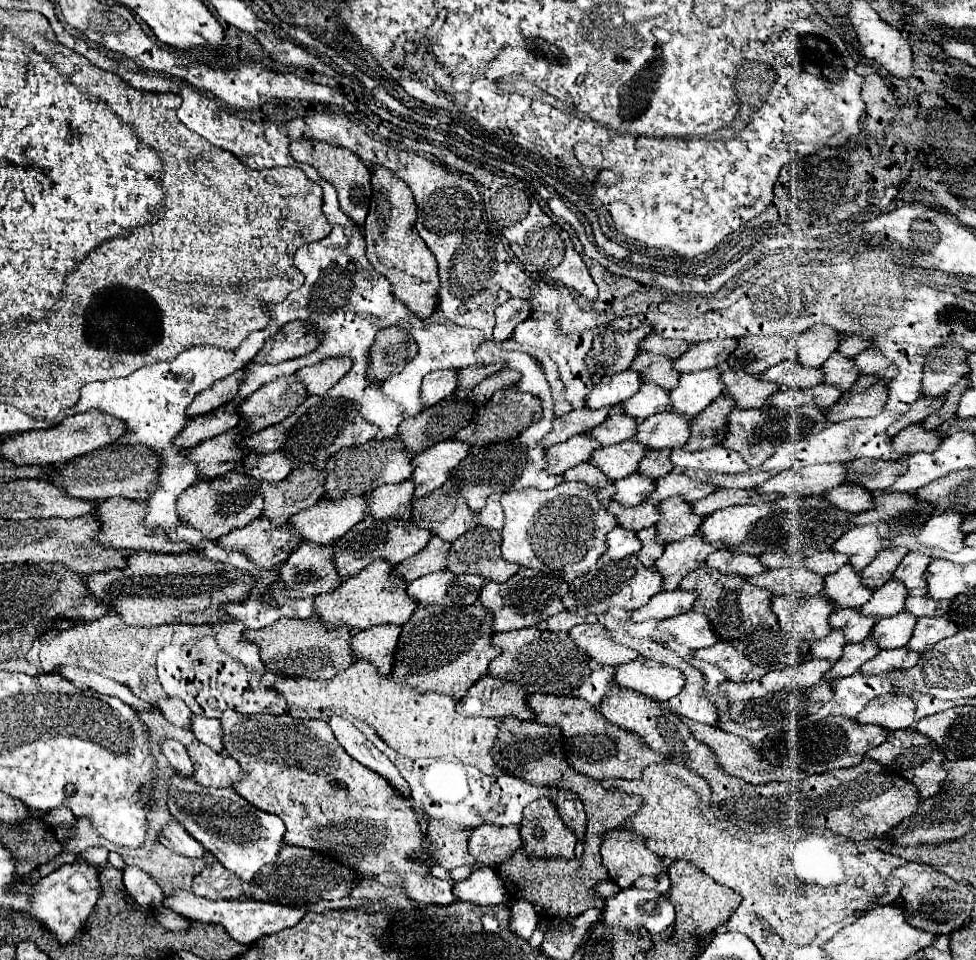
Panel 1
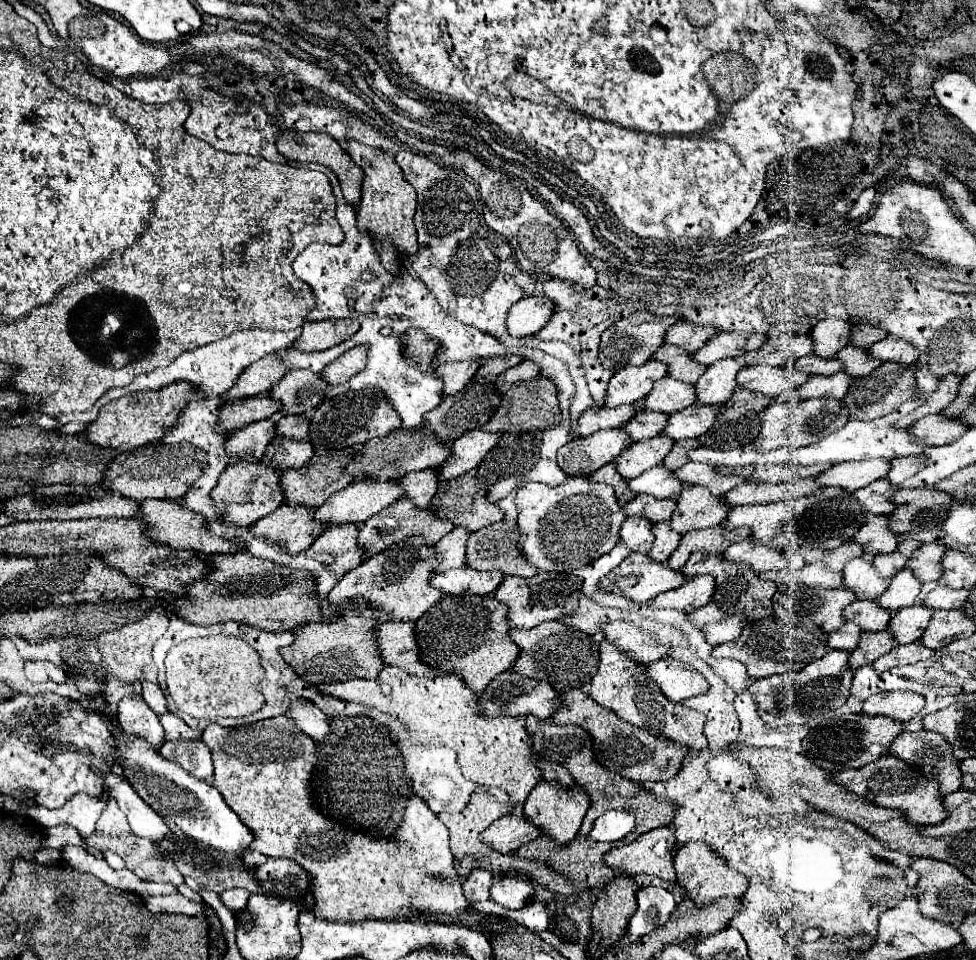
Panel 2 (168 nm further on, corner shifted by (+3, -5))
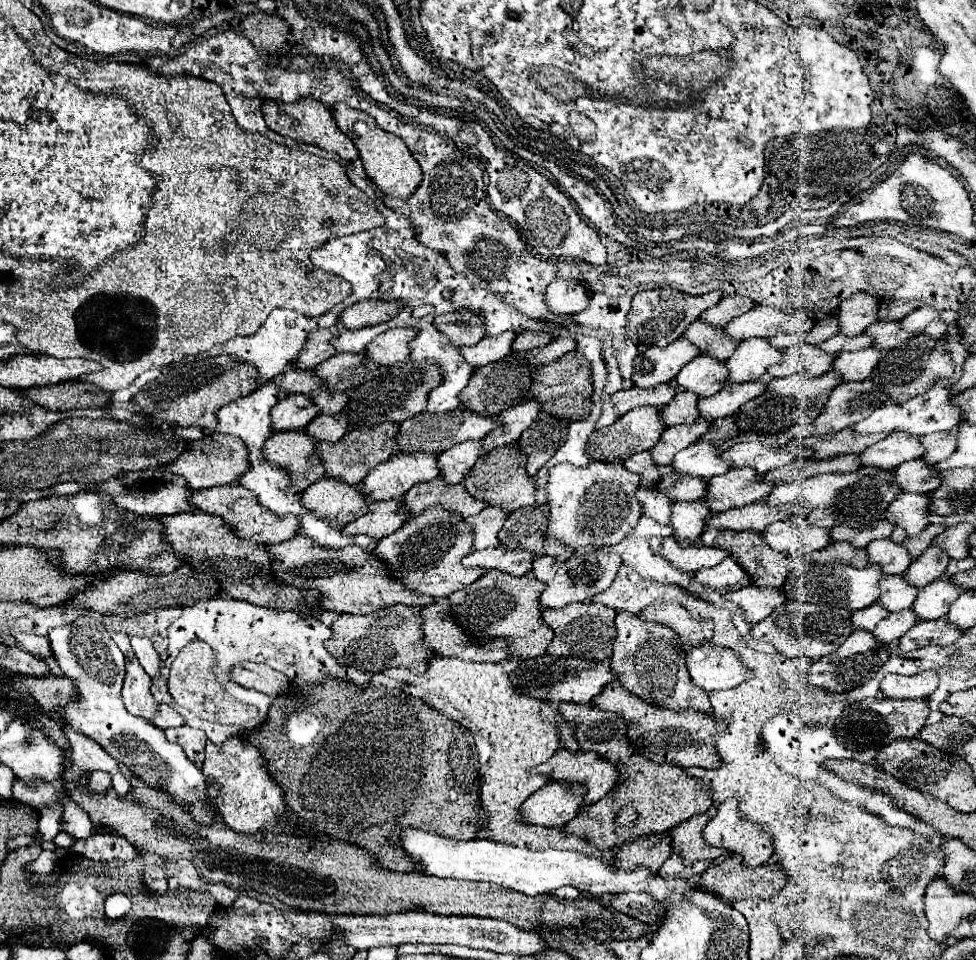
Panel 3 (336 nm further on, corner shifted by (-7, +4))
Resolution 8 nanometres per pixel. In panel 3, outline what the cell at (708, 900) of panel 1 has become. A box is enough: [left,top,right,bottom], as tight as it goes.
[702,798,772,866]

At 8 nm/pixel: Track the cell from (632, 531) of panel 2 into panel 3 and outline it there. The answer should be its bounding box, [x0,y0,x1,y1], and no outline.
[636,488,672,526]

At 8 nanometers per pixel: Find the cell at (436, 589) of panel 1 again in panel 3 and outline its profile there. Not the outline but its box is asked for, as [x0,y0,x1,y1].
[462,546,534,576]

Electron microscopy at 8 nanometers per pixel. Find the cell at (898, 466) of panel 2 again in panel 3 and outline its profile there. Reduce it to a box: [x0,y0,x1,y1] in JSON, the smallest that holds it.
[920,432,956,466]

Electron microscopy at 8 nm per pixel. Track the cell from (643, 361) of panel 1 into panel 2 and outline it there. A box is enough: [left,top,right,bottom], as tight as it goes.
[652,345,706,383]

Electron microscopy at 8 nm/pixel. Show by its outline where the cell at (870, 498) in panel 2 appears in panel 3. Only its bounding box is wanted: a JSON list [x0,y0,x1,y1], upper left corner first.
[894,460,940,494]

